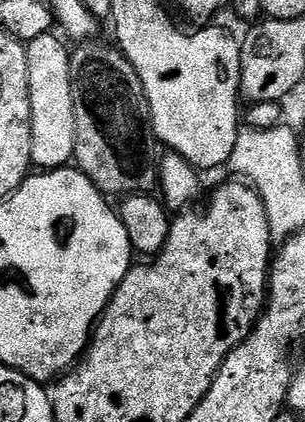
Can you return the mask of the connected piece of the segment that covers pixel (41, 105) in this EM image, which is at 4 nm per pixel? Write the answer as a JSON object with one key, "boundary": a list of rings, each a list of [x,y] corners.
{"boundary":[[[50,34],[30,40],[25,50],[29,101],[33,115],[33,163],[41,170],[68,165],[74,159],[73,148],[77,144],[77,123],[73,105],[73,61],[70,49],[65,49],[66,41],[56,35]]]}

